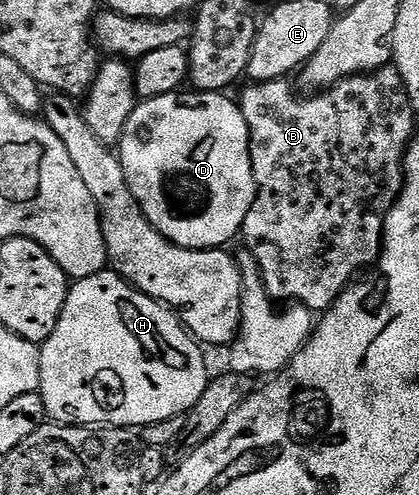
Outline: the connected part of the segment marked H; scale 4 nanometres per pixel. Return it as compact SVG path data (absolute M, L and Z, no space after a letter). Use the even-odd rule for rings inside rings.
M105 268L94 276L86 276L71 283L66 296L66 304L62 308L62 316L58 316L58 324L54 332L40 346L40 388L38 392L44 401L44 413L53 423L62 426L91 426L93 428L101 424L143 428L155 422L187 415L188 410L194 408L194 404L198 404L198 396L202 396L202 392L208 387L210 381L210 373L208 374L208 366L204 363L203 352L205 353L201 343L192 337L192 333L180 321L180 315L171 306L164 305L156 298L146 296L115 270Z

